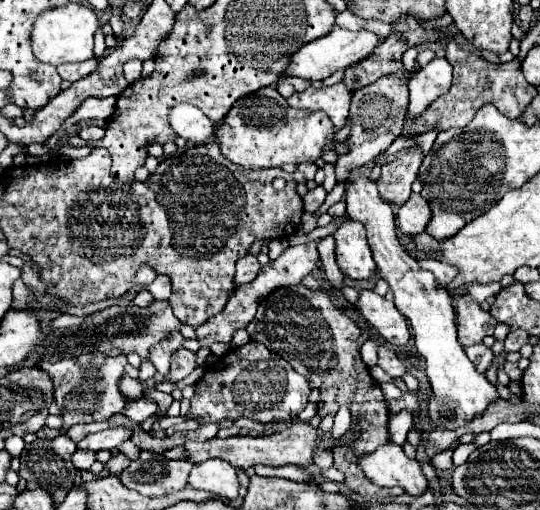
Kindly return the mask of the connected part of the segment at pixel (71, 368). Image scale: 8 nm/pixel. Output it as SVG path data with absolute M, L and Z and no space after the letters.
M97 351L77 355L73 359L61 359L57 363L37 361L39 369L49 373L53 387L55 387L55 403L61 409L63 427L61 433L67 433L69 427L77 423L91 423L91 421L107 421L111 415L121 413L125 403L125 395L119 391L119 381L125 375L127 355L101 355Z

